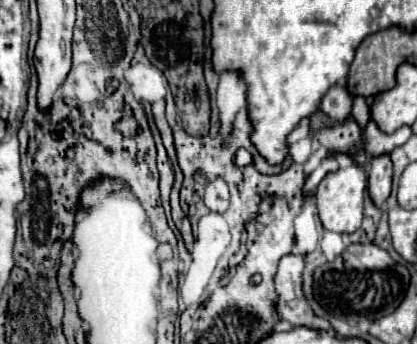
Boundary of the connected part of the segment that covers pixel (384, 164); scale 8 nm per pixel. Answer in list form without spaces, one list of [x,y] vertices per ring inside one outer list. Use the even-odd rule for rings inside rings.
[[[389,155],[373,157],[371,159],[371,173],[369,173],[369,197],[377,209],[391,195],[391,159]]]

